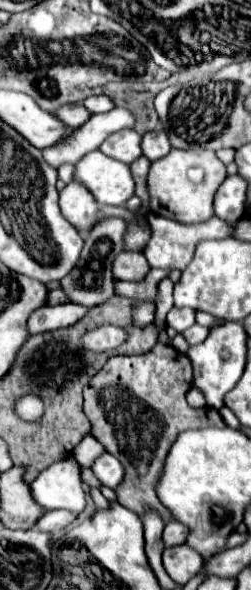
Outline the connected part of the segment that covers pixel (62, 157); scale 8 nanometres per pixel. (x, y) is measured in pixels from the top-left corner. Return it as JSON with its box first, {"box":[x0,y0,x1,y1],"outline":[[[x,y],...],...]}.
{"box":[43,107,133,169],"outline":[[[121,107],[101,115],[93,115],[85,125],[73,130],[65,140],[43,149],[43,159],[53,169],[59,169],[65,163],[75,165],[89,151],[97,149],[111,133],[121,131],[125,127],[133,127],[133,123],[133,115]]]}

